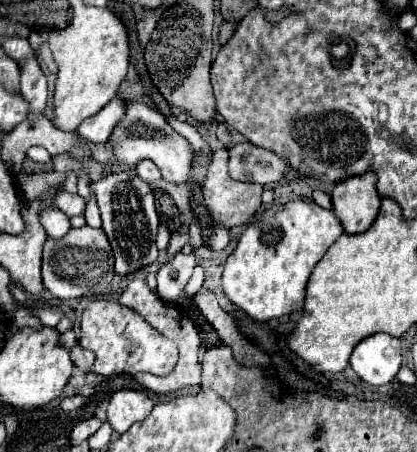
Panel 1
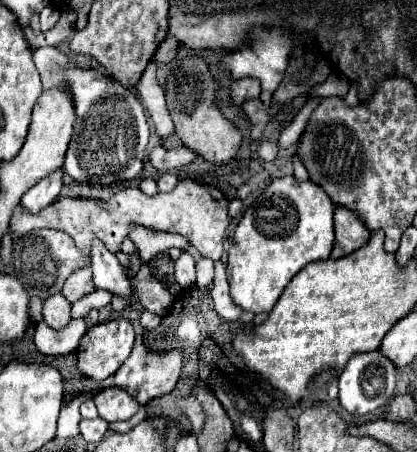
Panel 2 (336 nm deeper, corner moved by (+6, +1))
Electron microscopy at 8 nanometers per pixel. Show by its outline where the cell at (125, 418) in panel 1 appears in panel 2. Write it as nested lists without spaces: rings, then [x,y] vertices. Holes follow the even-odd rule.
[[[117,386],[101,390],[93,400],[99,410],[99,416],[107,422],[129,420],[141,408],[141,404],[133,396],[129,396],[125,390],[117,388]]]

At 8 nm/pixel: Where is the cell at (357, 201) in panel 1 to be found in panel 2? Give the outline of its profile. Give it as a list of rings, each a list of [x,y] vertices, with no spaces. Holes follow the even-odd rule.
[[[337,206],[335,208],[335,246],[331,252],[331,258],[343,258],[361,246],[367,244],[371,232],[365,228],[363,222],[359,222],[357,214]]]

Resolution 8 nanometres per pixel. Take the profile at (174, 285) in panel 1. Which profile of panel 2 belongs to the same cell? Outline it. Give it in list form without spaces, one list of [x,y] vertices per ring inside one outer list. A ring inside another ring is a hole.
[[[183,252],[175,260],[175,280],[181,288],[191,288],[195,284],[195,260],[191,258],[191,254]]]

